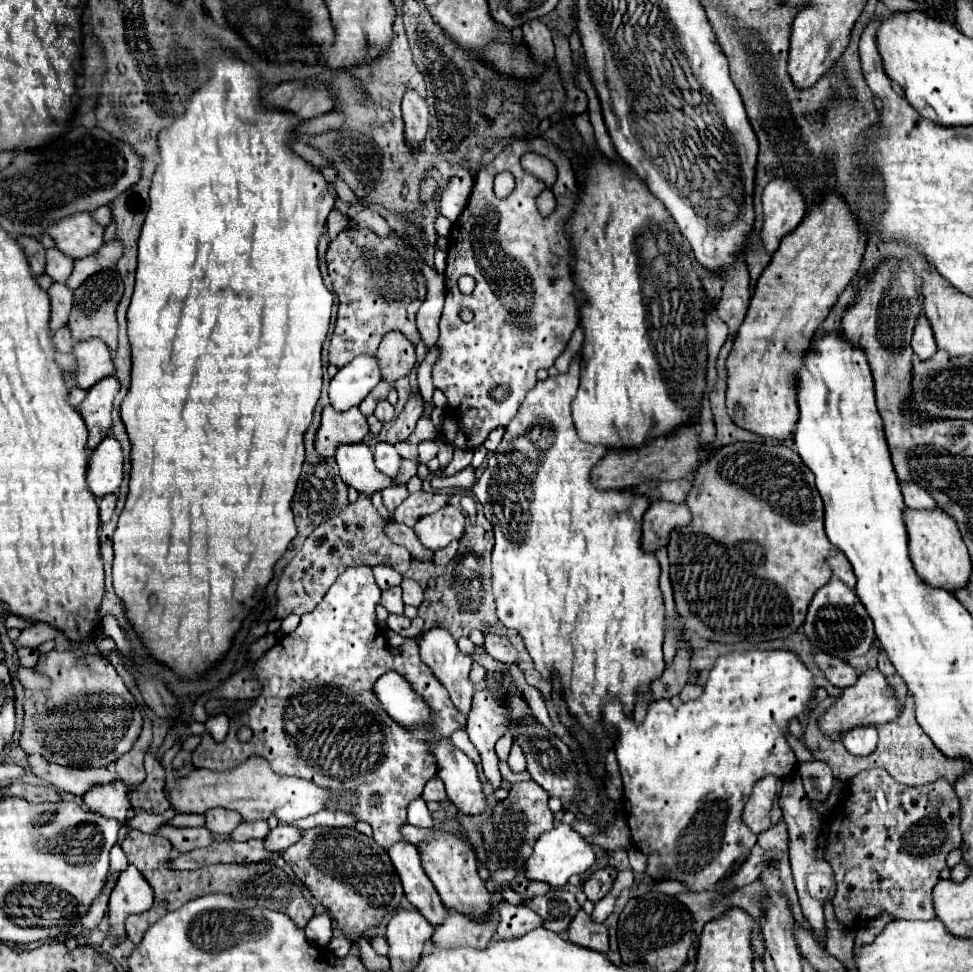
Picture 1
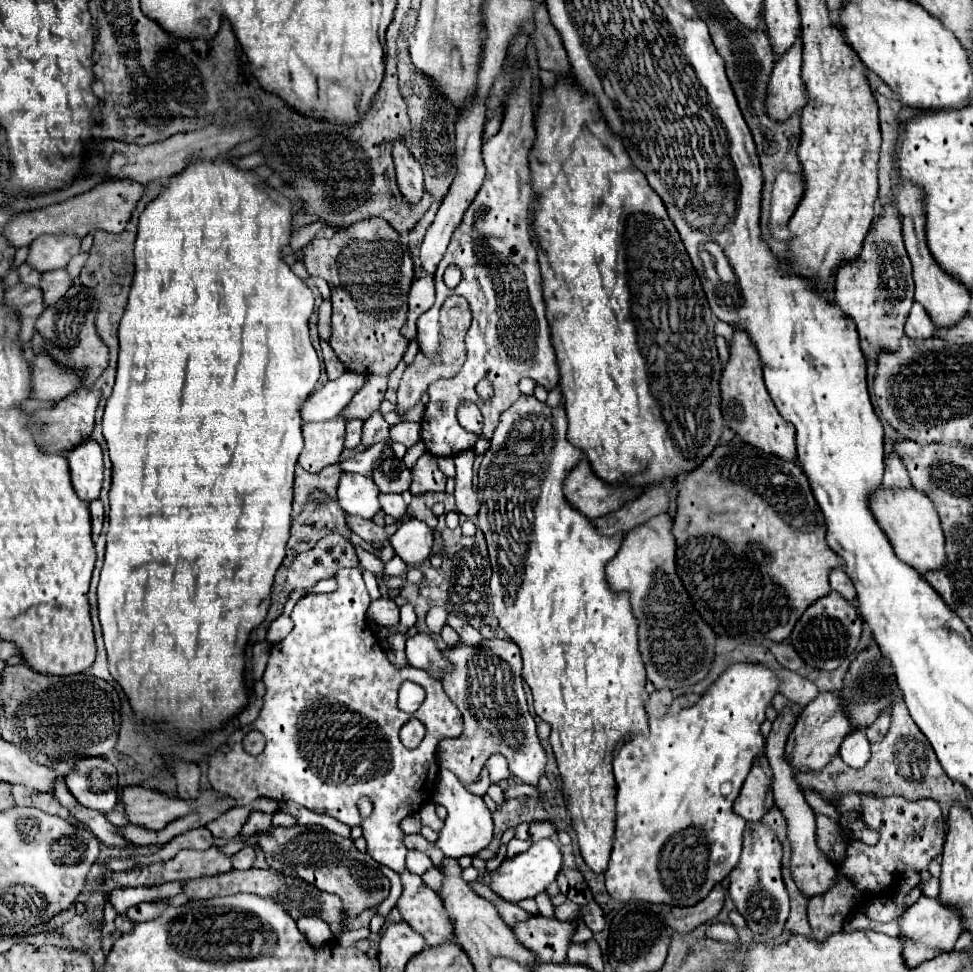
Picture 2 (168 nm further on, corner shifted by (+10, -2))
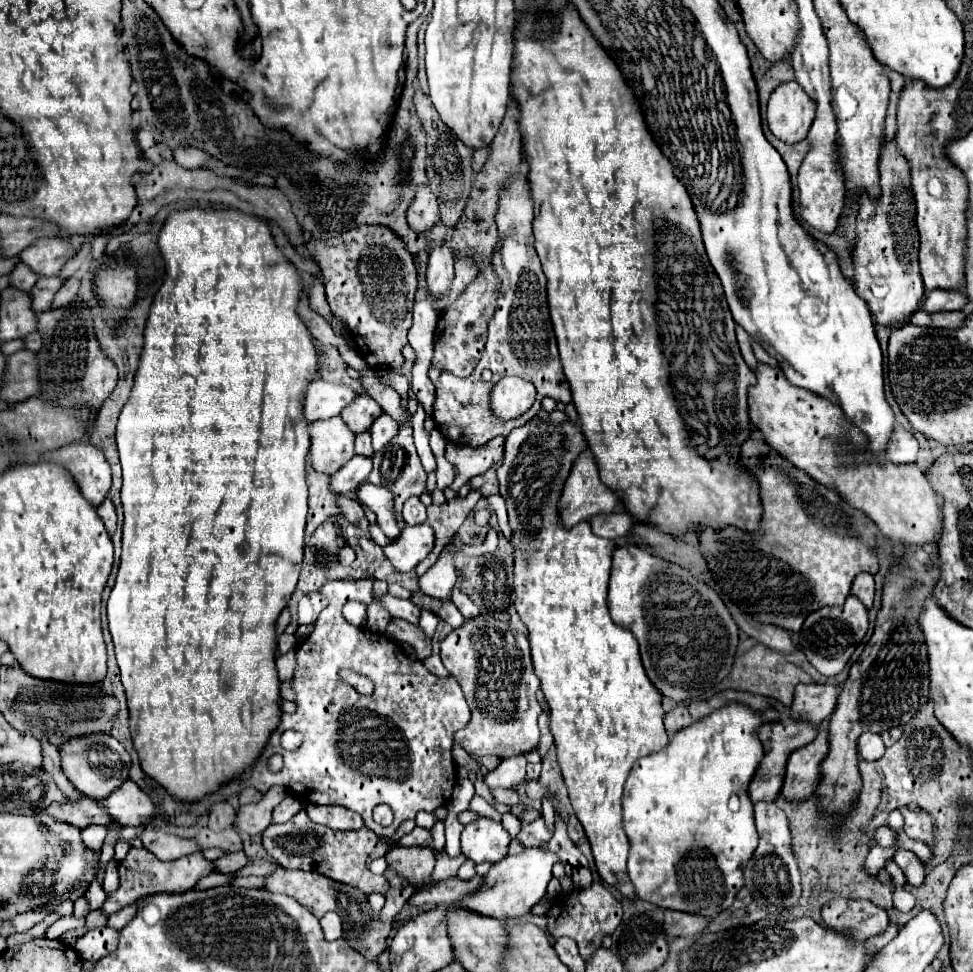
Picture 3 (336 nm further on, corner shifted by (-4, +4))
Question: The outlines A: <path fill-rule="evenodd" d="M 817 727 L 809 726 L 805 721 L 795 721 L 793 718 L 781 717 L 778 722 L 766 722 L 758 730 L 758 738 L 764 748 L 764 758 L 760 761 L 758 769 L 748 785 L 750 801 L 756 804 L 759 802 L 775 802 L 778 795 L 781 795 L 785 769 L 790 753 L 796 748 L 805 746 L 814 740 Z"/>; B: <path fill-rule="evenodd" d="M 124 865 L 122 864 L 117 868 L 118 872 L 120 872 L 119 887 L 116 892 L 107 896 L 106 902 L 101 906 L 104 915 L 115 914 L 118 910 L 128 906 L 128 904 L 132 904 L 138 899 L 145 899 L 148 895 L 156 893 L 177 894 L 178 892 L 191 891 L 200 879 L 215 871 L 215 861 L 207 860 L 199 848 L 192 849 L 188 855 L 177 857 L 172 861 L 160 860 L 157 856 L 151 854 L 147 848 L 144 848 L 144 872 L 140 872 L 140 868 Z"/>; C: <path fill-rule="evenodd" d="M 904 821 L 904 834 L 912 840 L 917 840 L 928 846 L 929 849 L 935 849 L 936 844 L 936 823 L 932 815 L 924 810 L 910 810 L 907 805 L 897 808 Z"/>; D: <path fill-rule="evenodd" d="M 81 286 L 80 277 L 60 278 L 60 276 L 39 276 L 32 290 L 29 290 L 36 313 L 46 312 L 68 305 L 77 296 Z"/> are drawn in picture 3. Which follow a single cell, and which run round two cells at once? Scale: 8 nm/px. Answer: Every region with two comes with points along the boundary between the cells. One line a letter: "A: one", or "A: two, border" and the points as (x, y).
A: one
B: one
C: one
D: two, border (66, 280), (55, 294), (51, 305), (52, 308)

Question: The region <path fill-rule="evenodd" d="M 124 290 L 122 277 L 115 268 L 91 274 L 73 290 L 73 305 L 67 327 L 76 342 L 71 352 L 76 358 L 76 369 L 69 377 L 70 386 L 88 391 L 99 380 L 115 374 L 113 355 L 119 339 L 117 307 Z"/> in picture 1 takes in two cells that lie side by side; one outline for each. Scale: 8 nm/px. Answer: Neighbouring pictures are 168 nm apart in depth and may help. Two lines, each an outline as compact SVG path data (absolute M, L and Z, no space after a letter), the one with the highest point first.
M115 268L91 274L86 281L73 290L73 305L67 327L75 342L92 337L101 338L105 345L108 345L109 350L115 353L119 339L117 307L124 290L122 277Z
M101 338L77 341L71 354L76 358L76 369L69 377L70 386L88 391L99 380L115 374L114 353Z

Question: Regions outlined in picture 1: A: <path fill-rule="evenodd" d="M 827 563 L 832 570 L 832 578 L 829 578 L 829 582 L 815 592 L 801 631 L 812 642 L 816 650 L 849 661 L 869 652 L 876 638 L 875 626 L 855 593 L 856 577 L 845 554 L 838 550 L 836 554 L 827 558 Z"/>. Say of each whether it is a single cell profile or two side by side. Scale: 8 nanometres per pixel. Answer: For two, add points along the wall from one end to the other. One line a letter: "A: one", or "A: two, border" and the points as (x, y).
A: two, border (832, 575), (835, 575), (846, 585), (854, 589)

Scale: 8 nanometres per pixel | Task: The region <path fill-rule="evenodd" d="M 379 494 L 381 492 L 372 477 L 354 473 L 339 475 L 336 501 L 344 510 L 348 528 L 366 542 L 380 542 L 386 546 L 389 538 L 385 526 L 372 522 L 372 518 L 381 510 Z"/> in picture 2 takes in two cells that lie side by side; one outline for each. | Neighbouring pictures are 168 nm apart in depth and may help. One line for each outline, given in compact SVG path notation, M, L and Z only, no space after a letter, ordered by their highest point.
M341 473L336 501L344 513L355 514L368 520L381 510L378 486L372 477L362 474Z
M344 513L345 523L348 528L354 533L358 534L362 540L366 540L366 542L380 542L383 546L389 544L389 538L385 533L385 526L377 526L372 522L373 520L362 518L361 516L355 514Z

